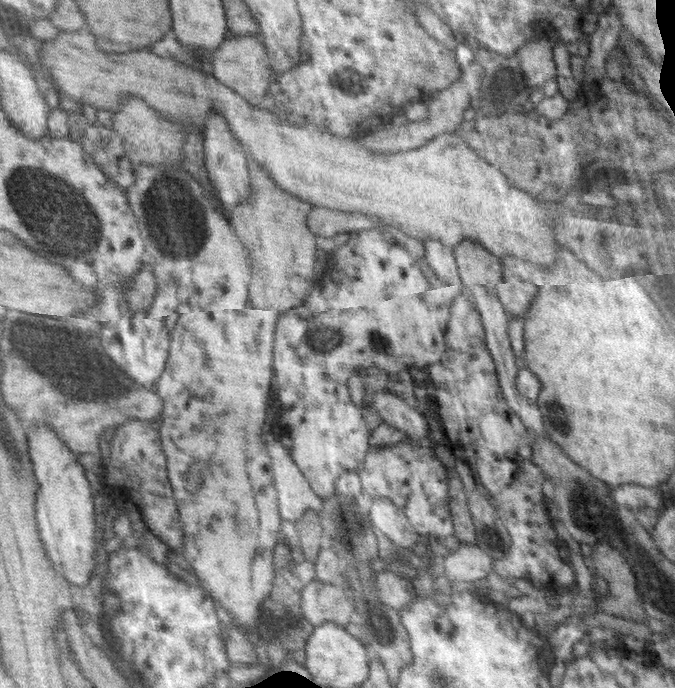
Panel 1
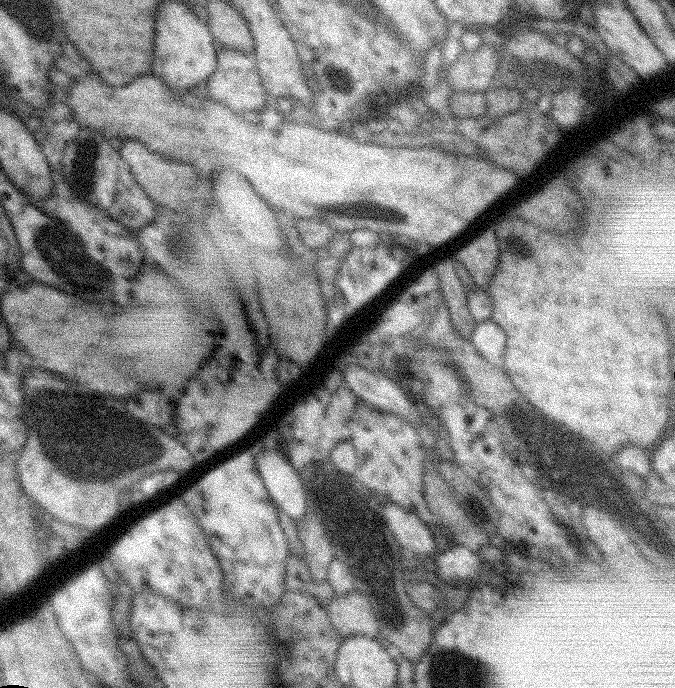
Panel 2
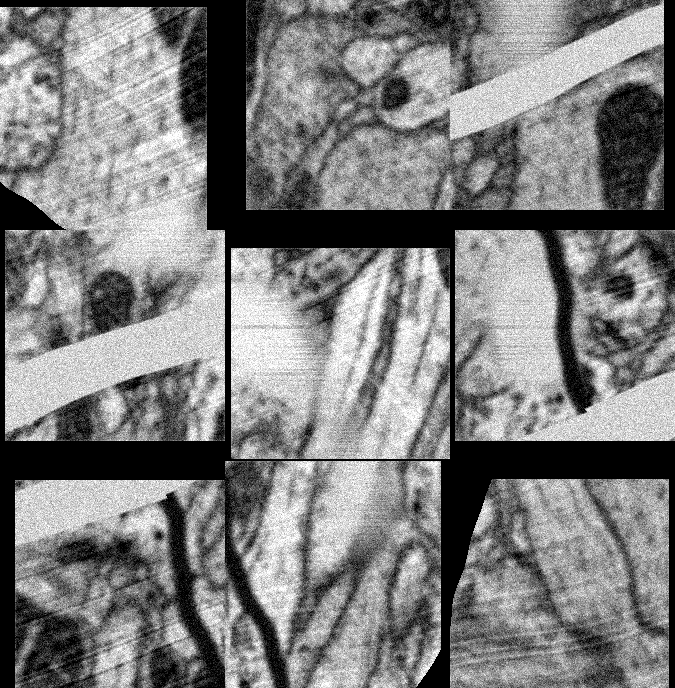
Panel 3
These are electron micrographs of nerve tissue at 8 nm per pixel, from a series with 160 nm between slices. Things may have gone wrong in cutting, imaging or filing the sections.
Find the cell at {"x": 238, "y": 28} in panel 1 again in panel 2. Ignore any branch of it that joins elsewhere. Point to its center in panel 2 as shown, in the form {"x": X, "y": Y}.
{"x": 232, "y": 30}

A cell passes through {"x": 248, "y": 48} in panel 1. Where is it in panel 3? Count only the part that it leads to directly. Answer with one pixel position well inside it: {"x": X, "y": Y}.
{"x": 366, "y": 59}

